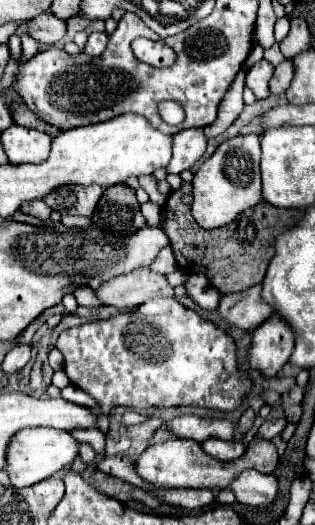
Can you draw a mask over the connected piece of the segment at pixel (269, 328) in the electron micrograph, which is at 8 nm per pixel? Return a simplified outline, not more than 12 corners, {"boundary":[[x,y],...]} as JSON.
{"boundary":[[272,315],[256,331],[248,365],[276,377],[292,355],[292,331]]}

